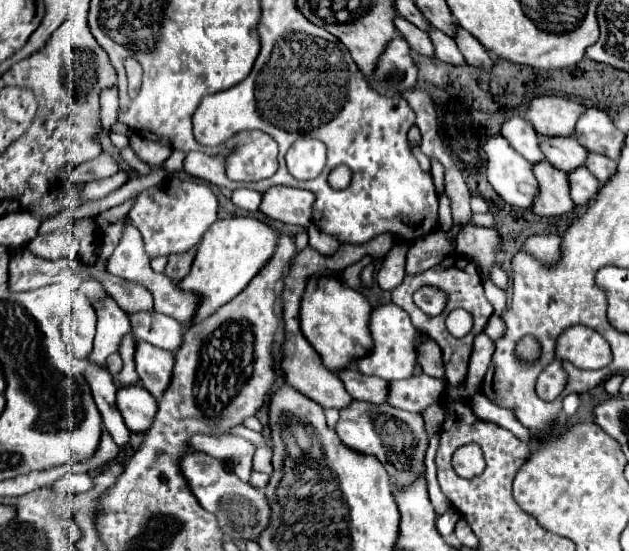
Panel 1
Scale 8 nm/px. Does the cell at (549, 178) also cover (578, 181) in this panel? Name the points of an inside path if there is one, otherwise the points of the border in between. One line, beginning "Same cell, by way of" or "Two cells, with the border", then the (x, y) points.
Two cells, with the border (567, 172), (570, 196), (573, 200), (574, 206)

